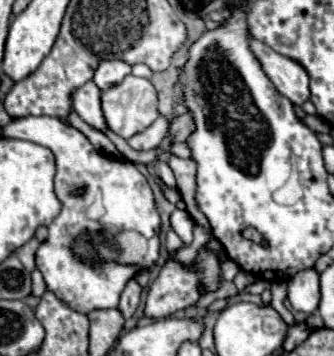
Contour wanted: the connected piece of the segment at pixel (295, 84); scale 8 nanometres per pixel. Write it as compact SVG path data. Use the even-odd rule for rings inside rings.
M252 40L250 48L280 94L284 94L296 106L310 100L310 78L298 62L274 52L260 40Z

